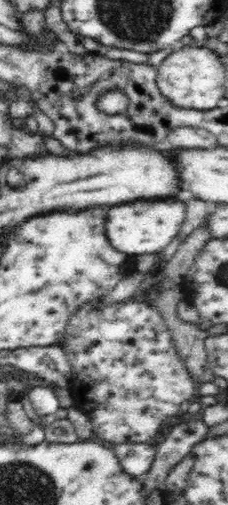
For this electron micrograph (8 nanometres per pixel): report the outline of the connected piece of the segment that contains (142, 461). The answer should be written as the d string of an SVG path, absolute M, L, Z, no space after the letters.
M151 442L109 445L117 458L125 473L141 479L155 461L155 446Z

